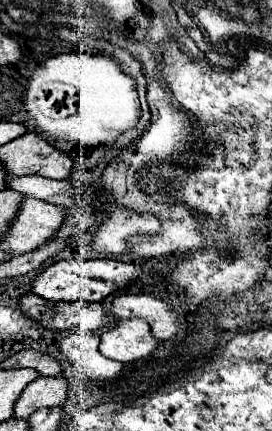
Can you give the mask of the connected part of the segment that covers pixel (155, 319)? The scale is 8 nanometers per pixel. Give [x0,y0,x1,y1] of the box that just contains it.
[113,294,177,340]

